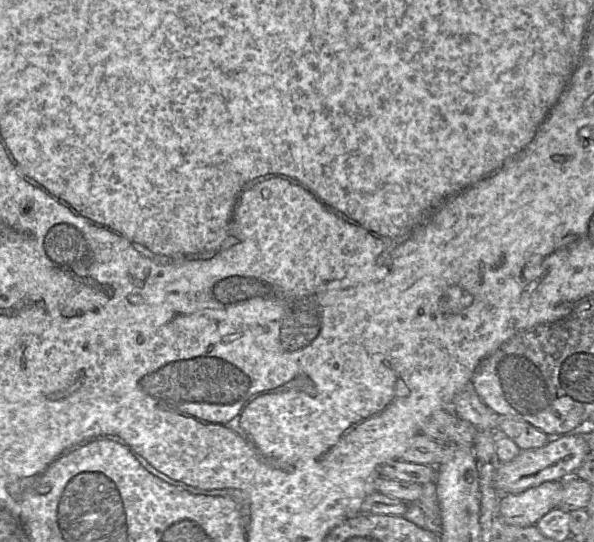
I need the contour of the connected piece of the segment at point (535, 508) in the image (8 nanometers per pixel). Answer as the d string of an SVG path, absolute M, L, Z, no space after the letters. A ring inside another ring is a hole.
M563 480L549 481L519 494L503 495L500 514L513 526L535 525L540 518L557 507L562 498Z

